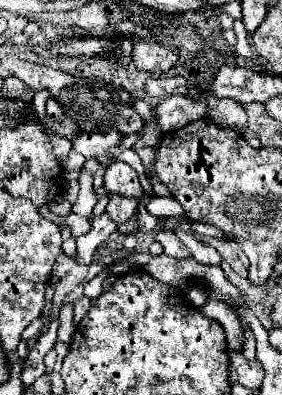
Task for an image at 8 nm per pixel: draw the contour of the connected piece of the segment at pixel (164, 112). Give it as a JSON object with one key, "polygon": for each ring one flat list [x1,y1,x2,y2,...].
{"polygon":[[170,96,156,106,156,120,164,132,184,128,186,124,204,118,206,114,206,96,200,102,192,102,186,96]]}

